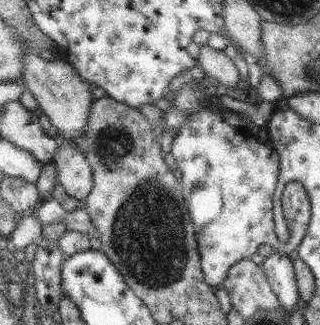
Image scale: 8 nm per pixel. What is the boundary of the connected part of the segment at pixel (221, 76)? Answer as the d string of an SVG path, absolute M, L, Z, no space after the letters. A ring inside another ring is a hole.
M207 44L201 45L197 61L208 78L216 79L219 84L226 88L232 88L232 90L238 88L241 81L240 73L238 73L234 61L224 51L211 48Z

